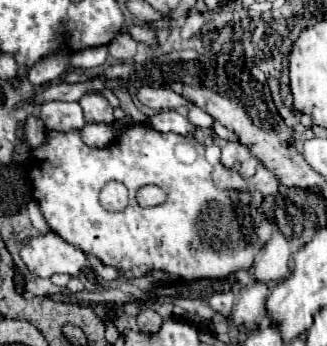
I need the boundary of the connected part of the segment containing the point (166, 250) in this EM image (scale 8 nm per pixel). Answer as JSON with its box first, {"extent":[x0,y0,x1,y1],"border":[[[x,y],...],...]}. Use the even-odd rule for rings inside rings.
{"extent":[27,124,293,280],"border":[[[141,124],[141,142],[135,142],[135,132],[133,132],[135,128],[137,126],[129,126],[127,134],[119,136],[115,142],[111,142],[105,148],[89,148],[81,140],[81,130],[77,130],[77,132],[53,132],[53,130],[49,130],[49,136],[45,136],[45,142],[39,148],[31,150],[31,158],[27,162],[27,174],[29,174],[31,188],[33,188],[33,200],[41,206],[41,212],[43,212],[47,224],[51,226],[51,230],[57,236],[61,236],[65,242],[69,242],[71,246],[79,248],[87,256],[99,258],[105,266],[113,266],[123,278],[141,278],[141,276],[147,276],[151,272],[165,272],[165,274],[171,274],[171,276],[177,276],[177,278],[183,278],[183,280],[203,280],[203,278],[207,278],[207,280],[221,280],[221,278],[229,278],[229,276],[237,274],[239,270],[251,270],[255,256],[259,254],[261,248],[265,248],[265,244],[275,236],[275,232],[283,234],[285,238],[293,236],[293,218],[289,216],[289,212],[285,208],[275,204],[269,210],[263,210],[261,206],[253,206],[255,202],[253,202],[251,192],[247,192],[247,190],[221,190],[221,188],[215,186],[215,182],[211,178],[213,166],[205,160],[205,146],[199,144],[195,140],[195,136],[183,136],[183,134],[175,134],[175,132],[157,132],[149,124]],[[111,180],[123,182],[127,186],[127,190],[129,190],[129,206],[123,212],[107,212],[103,208],[95,208],[99,190]],[[145,184],[155,184],[155,186],[159,186],[161,190],[167,192],[167,202],[161,208],[139,208],[139,204],[135,200],[135,194]]]}

